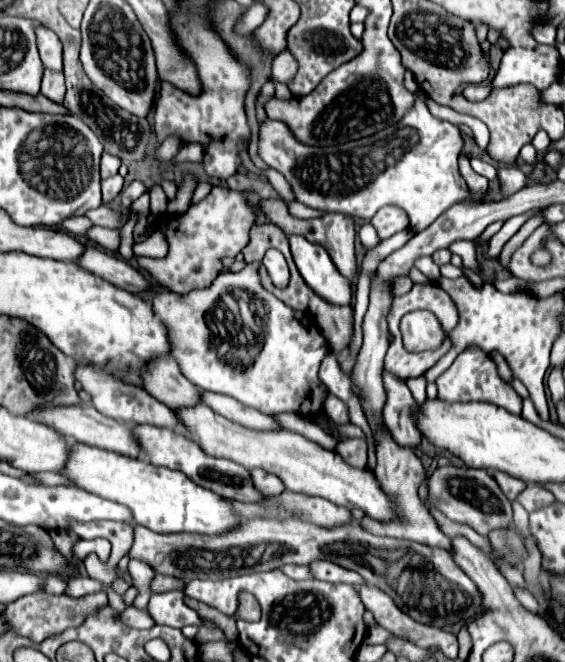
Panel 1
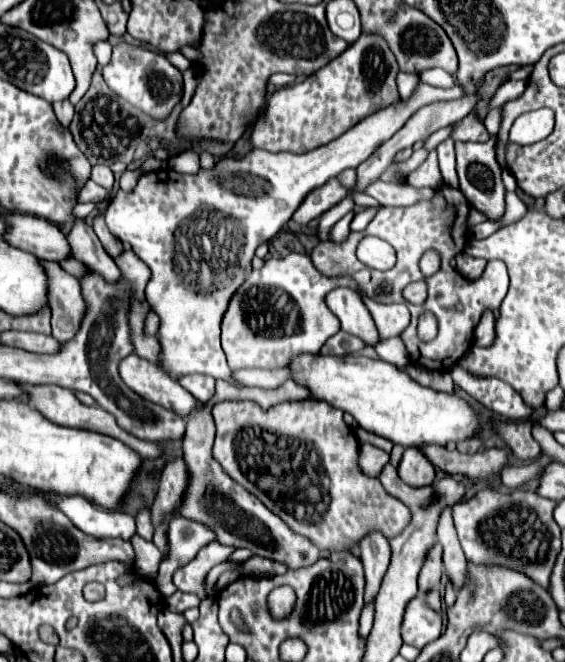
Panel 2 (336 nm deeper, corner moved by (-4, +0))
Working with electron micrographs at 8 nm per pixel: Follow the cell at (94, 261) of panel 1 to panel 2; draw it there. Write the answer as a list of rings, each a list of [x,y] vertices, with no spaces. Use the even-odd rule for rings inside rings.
[[[4,214],[4,220],[12,220],[12,232],[8,232],[4,240],[14,248],[52,262],[60,262],[62,258],[70,256],[68,240],[56,224],[40,220],[38,216],[16,214]]]

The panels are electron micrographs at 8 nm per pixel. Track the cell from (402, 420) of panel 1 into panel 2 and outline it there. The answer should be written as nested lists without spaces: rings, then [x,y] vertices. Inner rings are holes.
[[[408,448],[402,456],[402,462],[398,466],[398,476],[412,488],[428,486],[434,482],[434,466],[430,460],[418,452],[416,448]]]

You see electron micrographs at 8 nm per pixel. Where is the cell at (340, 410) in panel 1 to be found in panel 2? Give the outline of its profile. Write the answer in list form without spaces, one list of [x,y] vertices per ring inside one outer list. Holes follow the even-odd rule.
[[[216,380],[216,396],[208,400],[208,404],[202,404],[188,416],[188,430],[186,438],[182,440],[182,452],[184,462],[188,466],[188,492],[184,494],[184,504],[180,504],[180,512],[176,516],[184,516],[196,522],[206,524],[216,532],[216,540],[226,546],[234,548],[248,548],[258,556],[278,560],[288,564],[288,568],[300,568],[306,564],[312,564],[320,558],[320,550],[304,536],[292,532],[278,516],[274,516],[256,496],[252,496],[246,488],[236,484],[214,460],[212,456],[212,442],[214,442],[214,420],[212,420],[212,406],[216,402],[226,400],[226,396],[240,396],[242,400],[256,400],[264,410],[270,406],[284,402],[284,400],[304,400],[310,396],[310,392],[300,392],[300,386],[292,380],[284,382],[282,386],[274,390],[264,388],[238,388],[228,384],[226,380]]]

